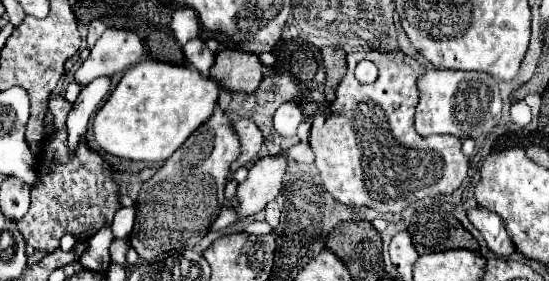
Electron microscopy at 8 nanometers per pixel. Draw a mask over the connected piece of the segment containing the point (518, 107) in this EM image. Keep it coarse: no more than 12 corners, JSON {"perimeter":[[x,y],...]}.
{"perimeter":[[525,101],[511,105],[511,119],[519,125],[531,121]]}

